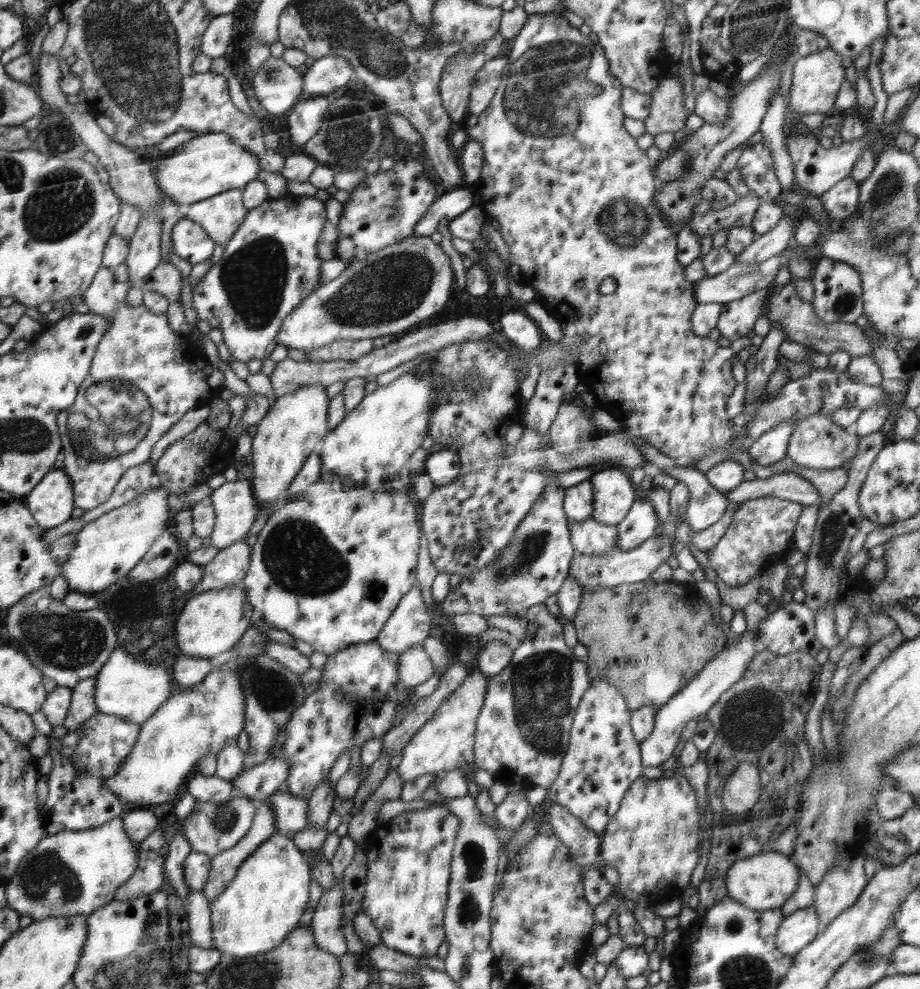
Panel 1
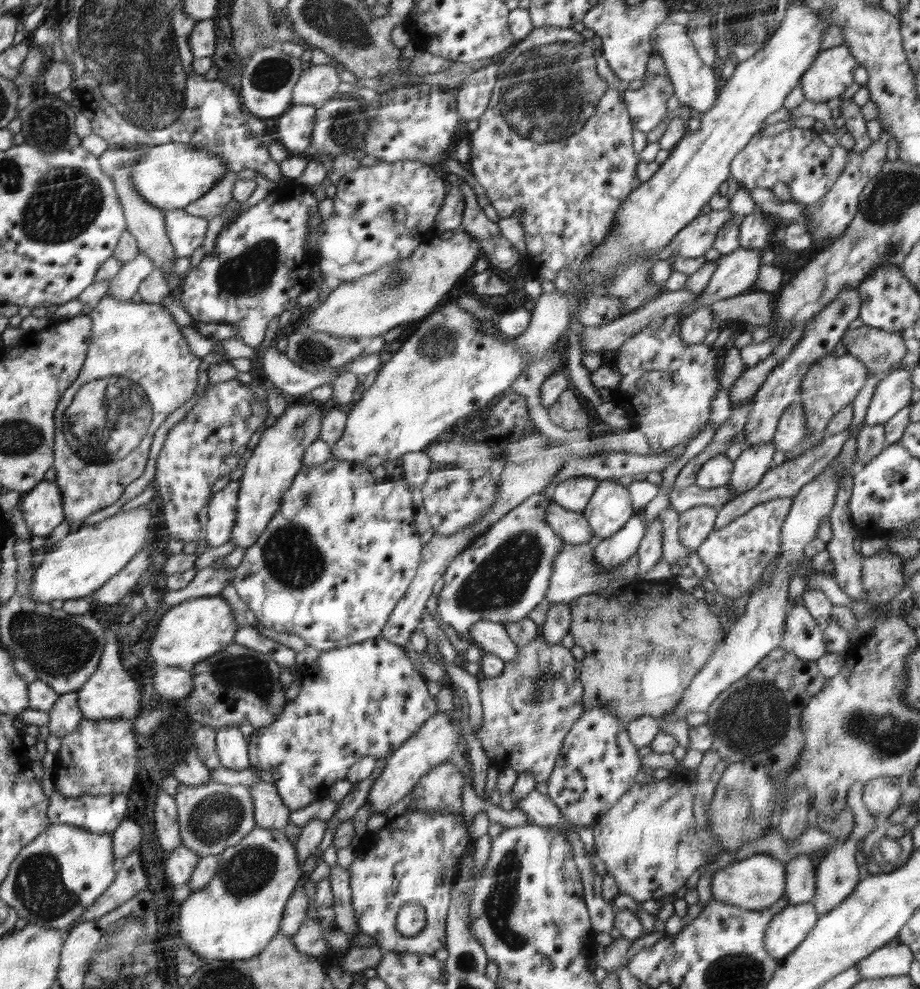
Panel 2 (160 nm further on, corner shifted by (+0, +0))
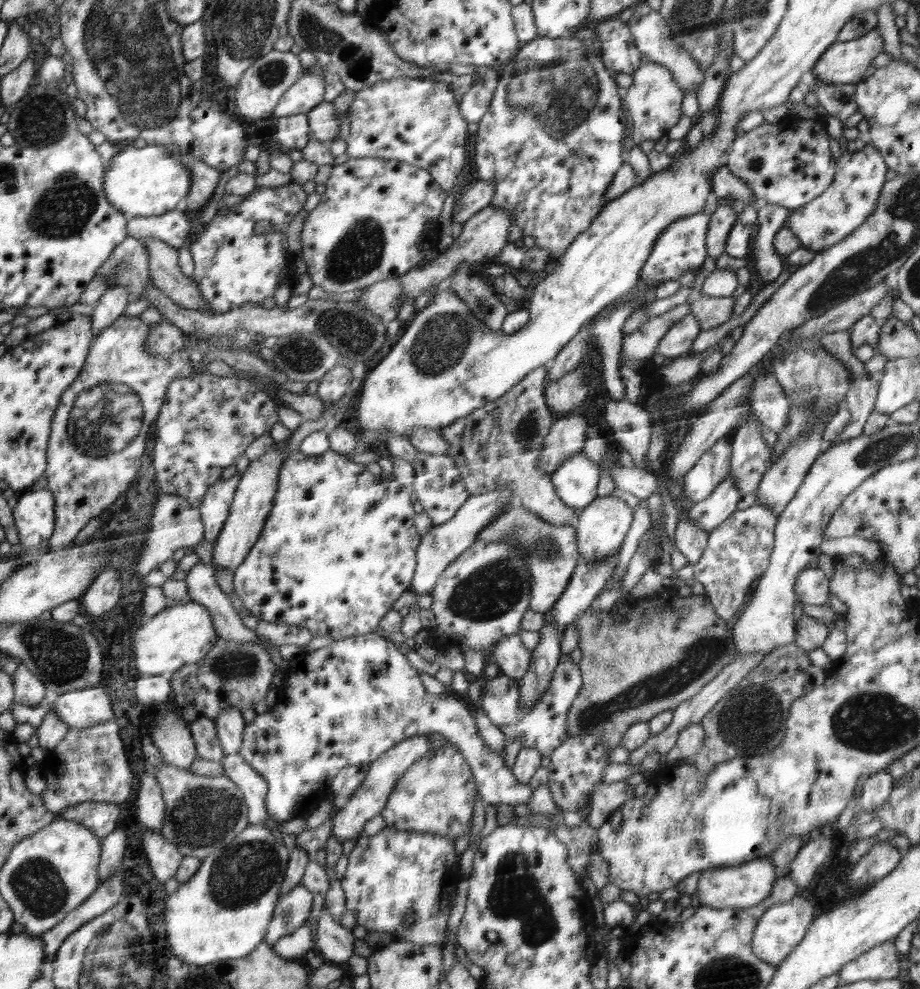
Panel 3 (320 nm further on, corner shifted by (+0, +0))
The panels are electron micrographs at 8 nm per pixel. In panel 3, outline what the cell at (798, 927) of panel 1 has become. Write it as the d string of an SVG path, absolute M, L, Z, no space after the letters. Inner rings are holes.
M800 895L789 902L779 903L766 910L756 924L752 938L752 953L758 959L777 967L804 939L814 920L814 906Z

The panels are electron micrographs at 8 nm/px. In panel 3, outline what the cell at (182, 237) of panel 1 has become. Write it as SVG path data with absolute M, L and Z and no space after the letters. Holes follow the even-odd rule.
M171 210L169 213L140 216L128 220L129 236L145 240L149 236L157 238L172 248L179 249L189 242L192 226L184 210Z

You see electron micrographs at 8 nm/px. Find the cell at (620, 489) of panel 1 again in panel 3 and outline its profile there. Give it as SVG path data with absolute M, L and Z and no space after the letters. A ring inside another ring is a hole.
M611 495L605 498L597 497L590 505L586 506L579 515L578 525L575 527L577 547L582 561L586 563L600 563L618 553L622 546L630 523L633 521L634 510L626 502Z

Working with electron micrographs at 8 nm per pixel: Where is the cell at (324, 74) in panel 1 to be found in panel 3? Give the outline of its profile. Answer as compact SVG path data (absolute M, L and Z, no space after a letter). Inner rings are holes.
M321 70L310 72L310 75L303 75L282 96L271 112L271 116L282 118L283 116L307 113L324 101L324 94L324 72Z

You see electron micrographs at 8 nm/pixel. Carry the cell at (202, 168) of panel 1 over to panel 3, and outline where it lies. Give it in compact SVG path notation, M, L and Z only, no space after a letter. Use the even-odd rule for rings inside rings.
M128 145L108 163L104 191L114 208L125 214L127 220L140 216L152 216L174 210L176 204L188 196L192 178L181 160L172 159L165 145L147 145L136 148Z

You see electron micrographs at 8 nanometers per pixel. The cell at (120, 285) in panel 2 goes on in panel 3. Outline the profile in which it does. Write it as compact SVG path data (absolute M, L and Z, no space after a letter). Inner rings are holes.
M120 284L107 288L106 292L97 300L94 308L93 318L93 336L96 338L113 324L121 314L124 313L126 306L130 302L128 289Z

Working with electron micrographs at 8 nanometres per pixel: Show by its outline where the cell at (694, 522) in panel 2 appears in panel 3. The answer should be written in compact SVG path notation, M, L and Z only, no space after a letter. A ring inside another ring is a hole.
M683 512L674 536L678 550L688 559L688 563L696 565L708 544L708 532L702 530Z

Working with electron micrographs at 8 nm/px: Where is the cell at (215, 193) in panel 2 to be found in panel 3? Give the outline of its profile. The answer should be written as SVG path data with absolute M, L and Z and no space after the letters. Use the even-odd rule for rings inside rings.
M181 155L181 163L189 170L192 185L188 196L184 197L182 204L178 206L178 210L200 210L208 206L206 205L208 198L214 196L222 171L192 155Z

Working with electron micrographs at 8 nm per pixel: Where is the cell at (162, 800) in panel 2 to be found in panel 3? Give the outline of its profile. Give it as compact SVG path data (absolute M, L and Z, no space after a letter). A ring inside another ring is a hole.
M144 772L139 776L135 802L136 816L142 826L161 834L165 804L161 786L154 776Z

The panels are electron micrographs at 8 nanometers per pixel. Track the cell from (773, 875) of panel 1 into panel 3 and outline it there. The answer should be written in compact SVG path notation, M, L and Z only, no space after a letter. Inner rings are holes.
M769 856L746 862L735 867L703 869L700 871L697 890L700 904L714 909L744 909L757 906L770 894L778 877Z

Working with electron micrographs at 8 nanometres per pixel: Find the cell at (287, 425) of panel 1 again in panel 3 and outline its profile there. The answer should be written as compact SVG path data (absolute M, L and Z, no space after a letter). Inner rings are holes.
M291 434L286 440L275 442L263 456L257 460L250 461L248 470L241 476L240 484L237 486L236 497L233 499L232 512L225 522L225 528L221 530L220 536L213 543L212 565L220 569L230 569L234 572L245 562L252 552L258 537L261 536L265 522L272 512L274 501L277 498L278 482L282 466L286 464L286 458L292 454L286 450Z

